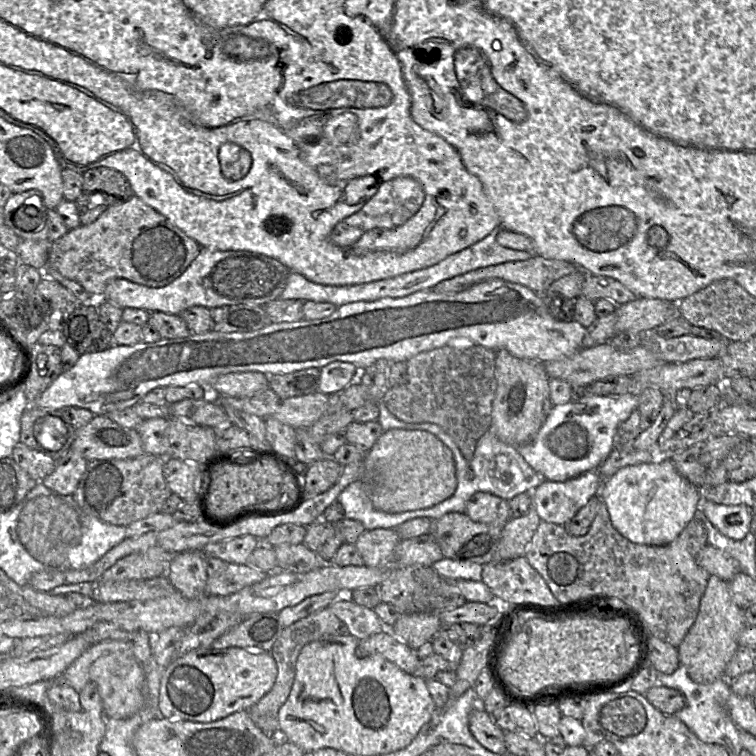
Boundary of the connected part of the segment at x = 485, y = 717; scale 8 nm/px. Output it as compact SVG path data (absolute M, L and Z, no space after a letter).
M480 706L470 713L469 728L474 738L487 750L499 755L508 753L504 731Z

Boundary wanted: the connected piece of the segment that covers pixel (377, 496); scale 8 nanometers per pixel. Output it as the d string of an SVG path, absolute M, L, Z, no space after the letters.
M390 429L383 432L364 454L362 482L373 507L379 511L397 514L431 508L450 498L456 491L453 454L428 431Z

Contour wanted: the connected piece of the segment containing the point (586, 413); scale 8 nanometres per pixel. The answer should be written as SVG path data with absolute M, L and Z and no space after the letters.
M580 395L563 405L554 405L535 439L517 447L526 462L544 480L566 481L597 469L617 446L619 425L637 410L638 395Z

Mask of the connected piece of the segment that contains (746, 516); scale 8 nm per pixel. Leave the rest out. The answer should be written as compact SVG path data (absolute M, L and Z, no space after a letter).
M702 500L700 509L711 524L724 536L742 540L750 531L751 507L746 505L723 505Z

